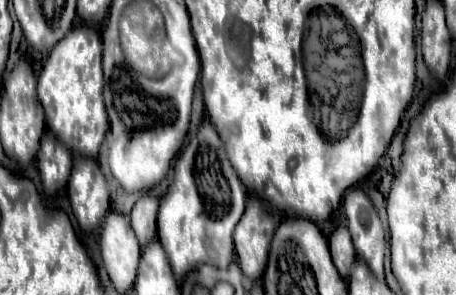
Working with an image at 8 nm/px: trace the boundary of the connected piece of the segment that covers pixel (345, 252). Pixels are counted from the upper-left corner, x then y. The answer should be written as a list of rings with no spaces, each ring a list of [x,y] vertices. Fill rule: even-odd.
[[[341,225],[333,231],[333,235],[329,237],[329,249],[331,249],[331,257],[333,257],[333,263],[335,263],[337,271],[341,273],[341,277],[347,279],[349,269],[355,261],[355,249],[353,249],[351,233],[345,225]]]

